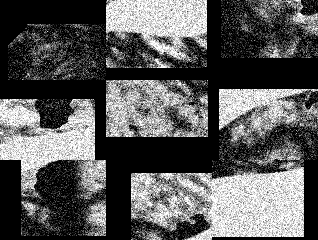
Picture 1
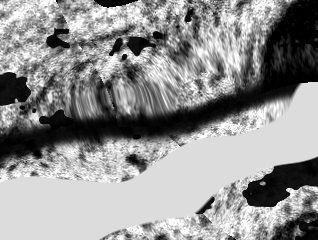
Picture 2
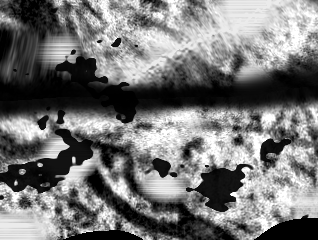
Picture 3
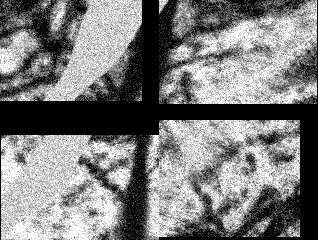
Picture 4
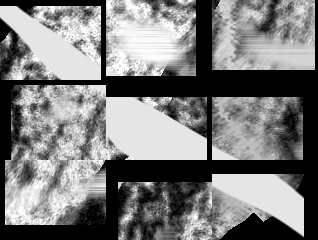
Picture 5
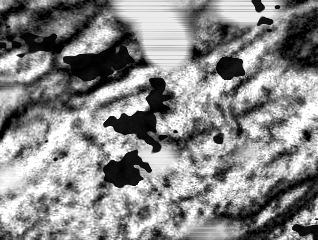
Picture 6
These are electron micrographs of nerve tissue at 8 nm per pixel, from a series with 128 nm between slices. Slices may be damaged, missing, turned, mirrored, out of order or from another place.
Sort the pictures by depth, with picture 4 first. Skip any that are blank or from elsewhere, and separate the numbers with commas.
4, 6, 5, 1, 3, 2

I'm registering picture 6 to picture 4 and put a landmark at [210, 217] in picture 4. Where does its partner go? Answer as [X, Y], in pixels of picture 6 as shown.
[254, 181]

